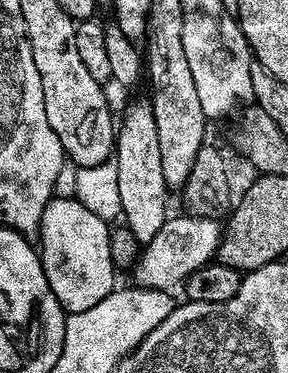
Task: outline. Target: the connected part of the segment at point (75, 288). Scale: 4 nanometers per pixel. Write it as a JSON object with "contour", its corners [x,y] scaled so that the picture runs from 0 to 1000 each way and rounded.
{"contour":[[[198,523],[170,542],[149,566],[135,627],[142,713],[191,802],[229,842],[330,823],[344,802],[372,802],[372,791],[399,772],[399,724],[378,649],[382,595],[330,576],[330,566],[306,560],[285,539],[240,528]]]}

